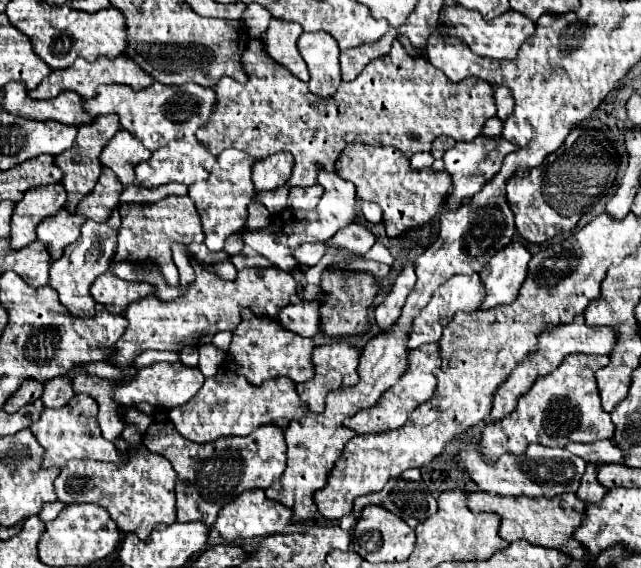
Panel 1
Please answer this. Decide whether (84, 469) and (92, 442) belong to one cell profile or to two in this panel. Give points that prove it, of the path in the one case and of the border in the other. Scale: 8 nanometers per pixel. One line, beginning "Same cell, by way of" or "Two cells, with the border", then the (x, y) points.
Two cells, with the border (60, 469), (64, 468), (67, 462), (70, 462), (72, 459), (124, 463), (126, 456), (116, 447), (115, 442)

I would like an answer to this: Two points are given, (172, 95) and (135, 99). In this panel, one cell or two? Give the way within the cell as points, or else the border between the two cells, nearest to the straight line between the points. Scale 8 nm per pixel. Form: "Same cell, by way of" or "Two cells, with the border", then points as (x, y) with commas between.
Same cell, by way of (154, 97)

